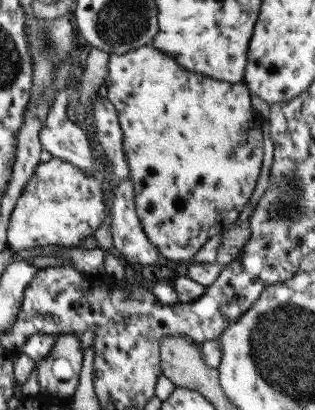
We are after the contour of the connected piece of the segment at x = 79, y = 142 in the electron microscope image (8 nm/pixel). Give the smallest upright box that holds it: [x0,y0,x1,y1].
[38,87,96,173]

